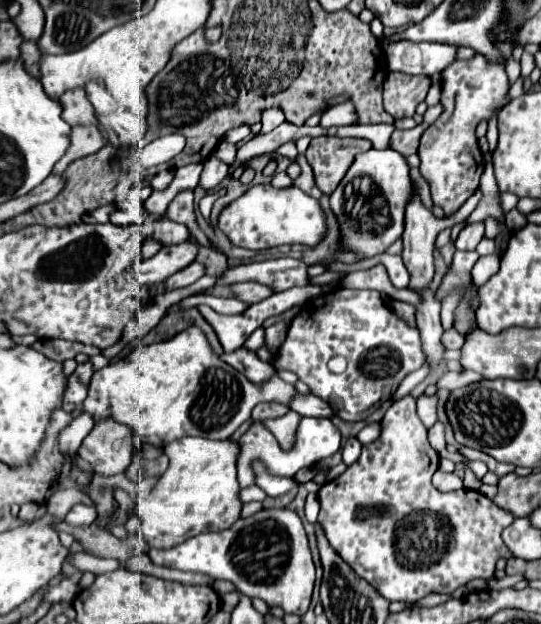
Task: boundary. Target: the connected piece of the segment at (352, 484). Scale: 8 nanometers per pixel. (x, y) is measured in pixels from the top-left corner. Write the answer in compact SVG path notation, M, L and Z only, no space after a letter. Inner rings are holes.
M409 394L389 406L383 416L381 436L365 444L361 456L341 476L323 484L317 492L321 502L319 522L329 544L361 578L391 602L417 602L431 592L451 594L473 578L491 578L499 558L513 558L501 540L501 530L507 526L507 520L515 520L513 514L477 490L461 488L455 492L439 492L431 484L431 476L437 468L439 454L431 448L427 428L415 412L415 398ZM363 508L375 508L379 512L369 512L369 516L363 518Z

